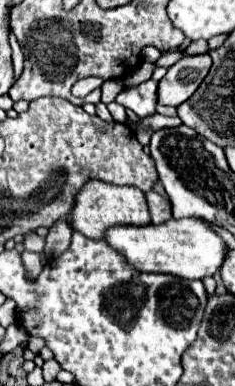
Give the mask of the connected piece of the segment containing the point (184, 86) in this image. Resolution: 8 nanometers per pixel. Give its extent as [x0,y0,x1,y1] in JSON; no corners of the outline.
[159,53,211,107]

